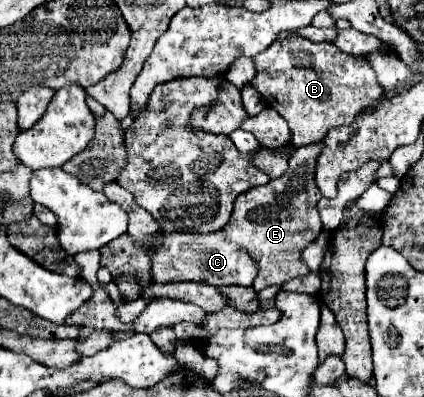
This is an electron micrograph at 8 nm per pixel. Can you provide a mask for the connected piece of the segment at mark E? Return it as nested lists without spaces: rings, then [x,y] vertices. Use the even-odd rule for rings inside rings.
[[[320,142],[300,146],[290,158],[286,174],[276,180],[270,180],[264,186],[250,188],[240,194],[234,202],[234,212],[224,226],[224,232],[230,242],[244,248],[258,266],[258,276],[254,280],[254,290],[260,292],[268,286],[280,286],[282,282],[298,276],[306,276],[308,268],[300,262],[300,250],[308,246],[312,238],[318,238],[322,232],[322,222],[316,210],[318,200],[322,198],[320,190],[314,184],[314,166],[320,154]]]

